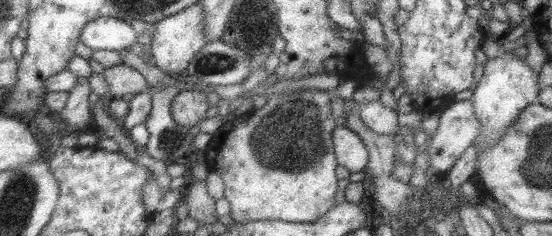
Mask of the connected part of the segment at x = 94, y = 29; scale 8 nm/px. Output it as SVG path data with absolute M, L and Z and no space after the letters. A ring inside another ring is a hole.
M100 17L88 23L81 38L96 50L126 50L138 42L138 32L131 22L116 17Z

